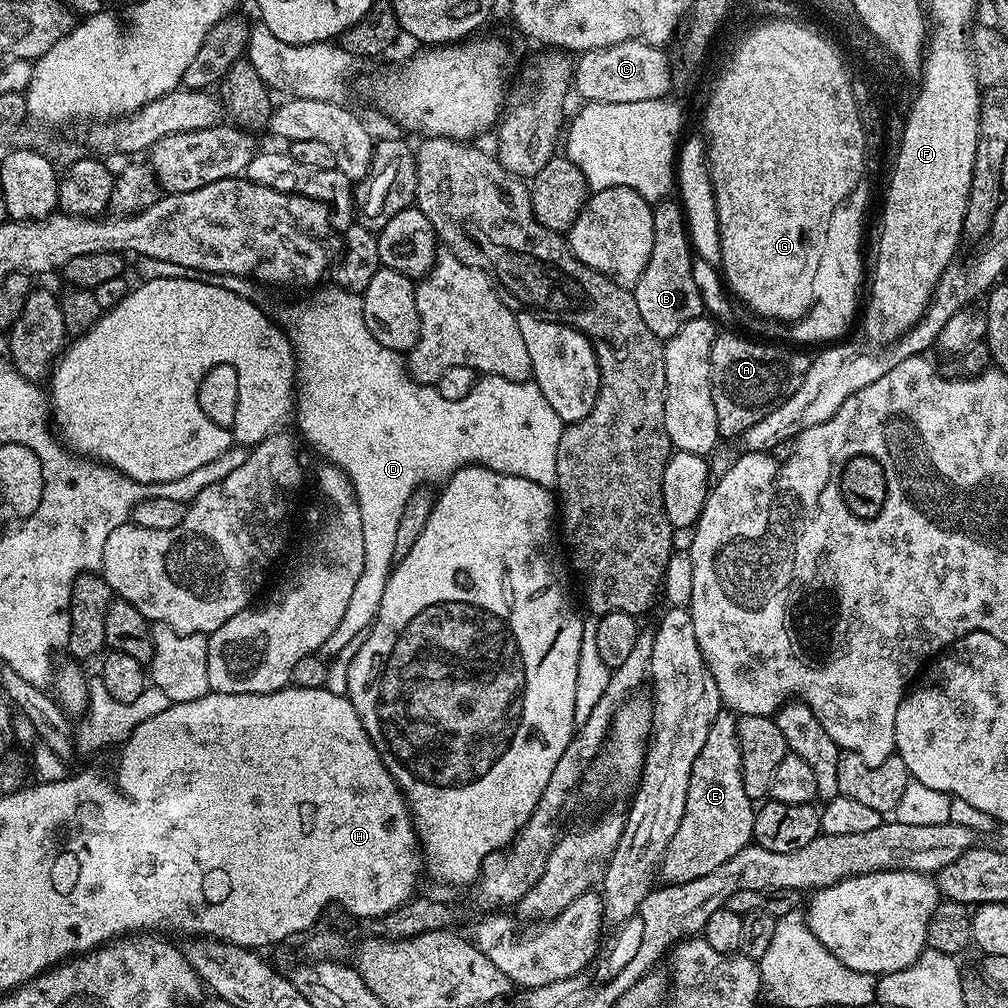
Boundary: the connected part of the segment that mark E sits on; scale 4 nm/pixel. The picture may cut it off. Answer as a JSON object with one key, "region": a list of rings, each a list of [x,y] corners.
{"region":[[[731,711],[719,712],[710,726],[710,734],[706,734],[702,751],[698,753],[698,758],[694,758],[694,770],[690,770],[690,790],[686,790],[685,813],[678,830],[666,846],[659,866],[659,875],[667,884],[685,884],[694,878],[710,874],[711,870],[718,870],[722,862],[730,862],[738,850],[753,843],[752,831],[757,809],[754,801],[746,794],[746,786],[742,782],[742,754],[738,746],[736,721],[737,717]]]}

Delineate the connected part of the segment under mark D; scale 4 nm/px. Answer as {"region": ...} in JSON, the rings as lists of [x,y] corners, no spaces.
{"region":[[[335,286],[329,288],[329,292],[322,293],[317,300],[309,304],[292,304],[278,315],[279,323],[296,352],[299,435],[302,440],[304,435],[306,443],[313,444],[329,463],[348,475],[362,514],[362,546],[366,546],[362,578],[358,578],[358,586],[354,586],[350,606],[346,606],[346,614],[342,614],[338,630],[322,642],[319,655],[325,658],[336,656],[350,638],[371,629],[386,590],[388,575],[397,559],[398,522],[402,522],[406,502],[410,502],[410,494],[414,494],[414,490],[443,485],[466,464],[481,464],[495,472],[521,476],[530,482],[538,482],[538,486],[543,488],[555,489],[558,438],[562,438],[565,425],[565,421],[554,414],[550,402],[542,398],[542,390],[528,380],[481,375],[466,398],[458,402],[442,398],[435,386],[419,384],[412,379],[401,353],[382,346],[382,342],[370,334],[361,293],[347,292],[345,288]]]}

